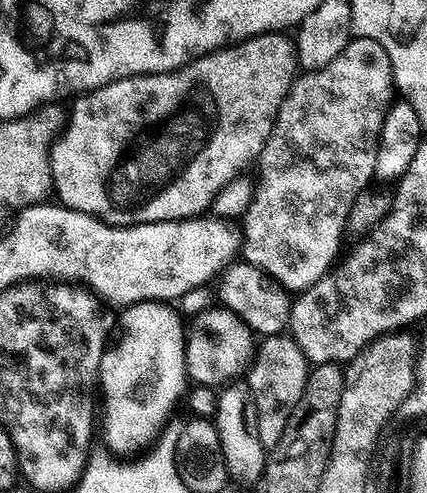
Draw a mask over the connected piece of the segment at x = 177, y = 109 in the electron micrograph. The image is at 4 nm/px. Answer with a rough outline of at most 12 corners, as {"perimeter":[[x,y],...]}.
{"perimeter":[[269,31],[72,100],[60,206],[208,212],[299,74]]}

